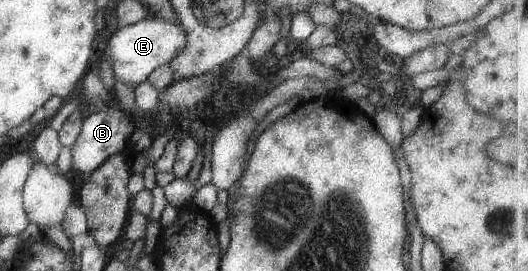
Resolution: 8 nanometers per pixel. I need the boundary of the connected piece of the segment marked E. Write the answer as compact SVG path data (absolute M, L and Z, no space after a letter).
M146 17L133 24L119 27L106 41L103 58L112 61L115 80L136 85L147 79L148 74L169 61L185 46L185 31L176 22L163 18Z

